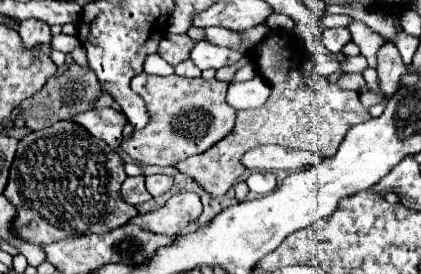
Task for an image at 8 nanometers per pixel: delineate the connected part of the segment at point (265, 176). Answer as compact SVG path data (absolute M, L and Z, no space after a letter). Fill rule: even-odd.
M253 172L247 178L247 184L249 184L249 190L257 192L257 194L269 194L277 186L275 184L275 174L271 174L271 172Z

